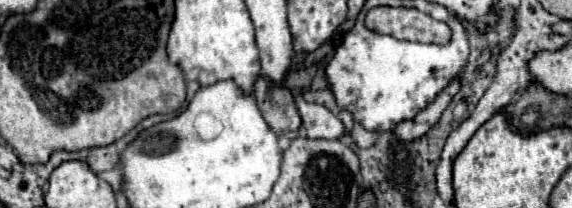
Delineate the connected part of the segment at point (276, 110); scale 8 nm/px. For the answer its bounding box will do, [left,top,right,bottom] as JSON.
[254,76,302,136]

